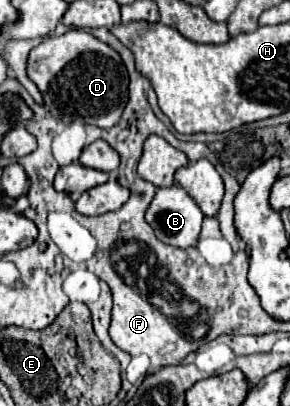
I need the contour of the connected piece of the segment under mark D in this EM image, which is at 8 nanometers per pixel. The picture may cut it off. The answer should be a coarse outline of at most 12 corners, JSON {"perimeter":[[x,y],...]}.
{"perimeter":[[50,36],[28,76],[62,122],[112,128],[128,100],[118,52]]}

